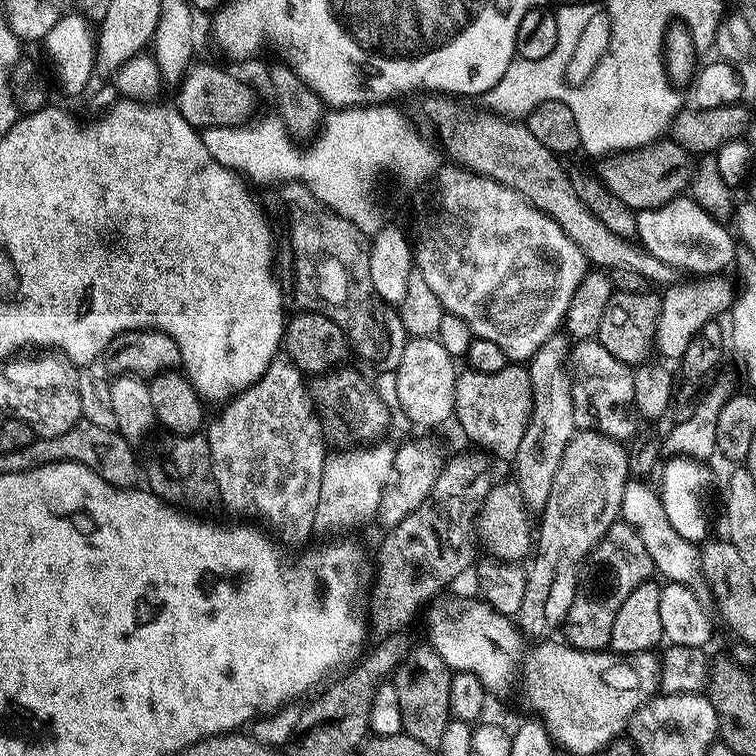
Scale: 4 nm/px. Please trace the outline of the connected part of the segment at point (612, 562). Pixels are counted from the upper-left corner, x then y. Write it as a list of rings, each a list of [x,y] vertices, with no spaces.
[[[623,520],[612,524],[598,546],[585,561],[574,602],[563,625],[565,641],[584,651],[603,651],[610,646],[610,633],[618,608],[638,586],[647,583],[655,573],[653,559],[642,538]]]

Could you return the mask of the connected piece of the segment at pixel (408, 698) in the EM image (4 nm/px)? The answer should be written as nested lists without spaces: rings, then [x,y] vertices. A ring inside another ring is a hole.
[[[431,646],[413,647],[407,659],[396,669],[394,683],[398,690],[398,710],[402,710],[403,735],[414,738],[424,748],[438,750],[442,733],[453,719],[450,710],[450,682],[453,671]]]

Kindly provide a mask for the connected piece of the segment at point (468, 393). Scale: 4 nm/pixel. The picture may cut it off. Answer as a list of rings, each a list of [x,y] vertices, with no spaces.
[[[508,362],[494,374],[464,370],[457,375],[454,420],[460,423],[461,430],[476,443],[473,445],[477,449],[511,461],[518,446],[522,446],[522,434],[526,434],[531,416],[532,387],[527,367]]]

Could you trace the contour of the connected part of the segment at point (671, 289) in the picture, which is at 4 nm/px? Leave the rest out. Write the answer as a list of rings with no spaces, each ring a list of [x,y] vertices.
[[[700,278],[692,284],[678,282],[669,285],[661,295],[660,315],[656,318],[653,347],[663,355],[666,360],[679,360],[689,346],[690,338],[706,324],[706,322],[723,315],[731,309],[732,291],[730,286],[723,281],[724,278]]]

